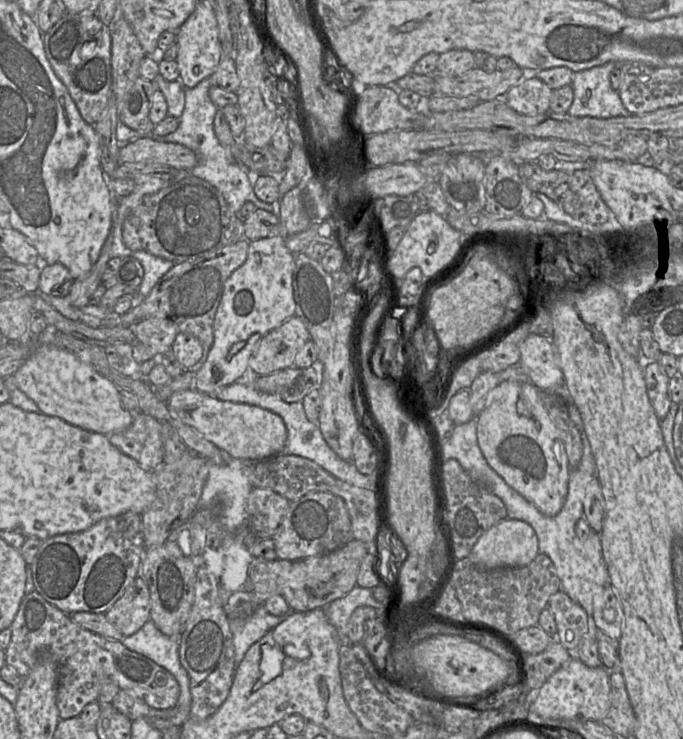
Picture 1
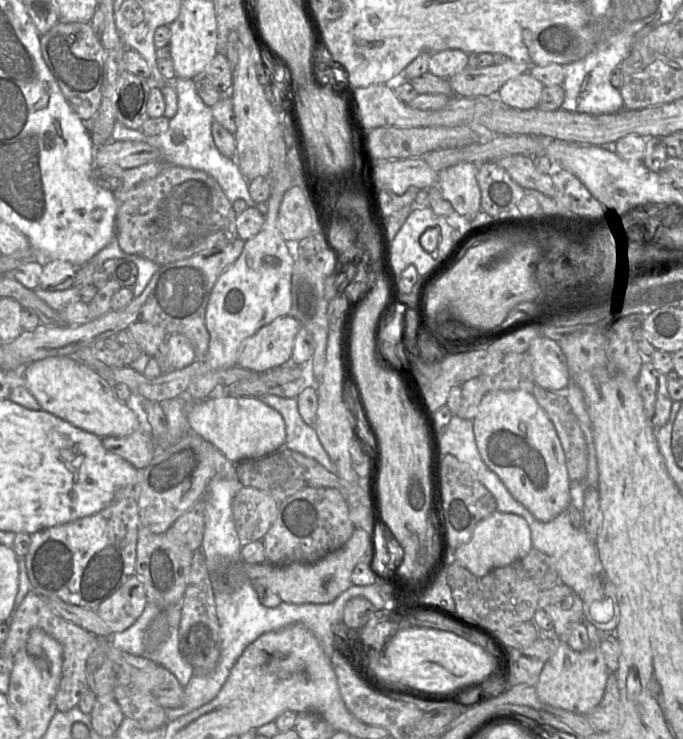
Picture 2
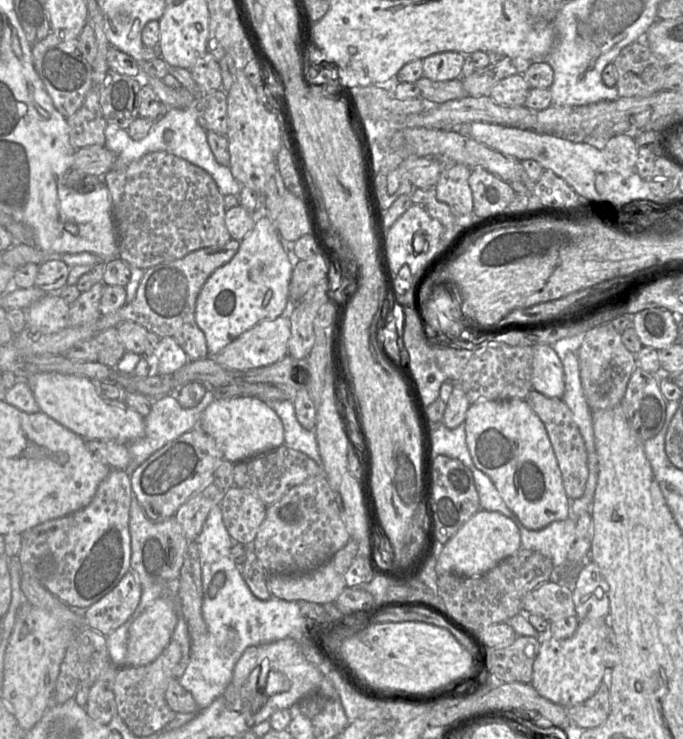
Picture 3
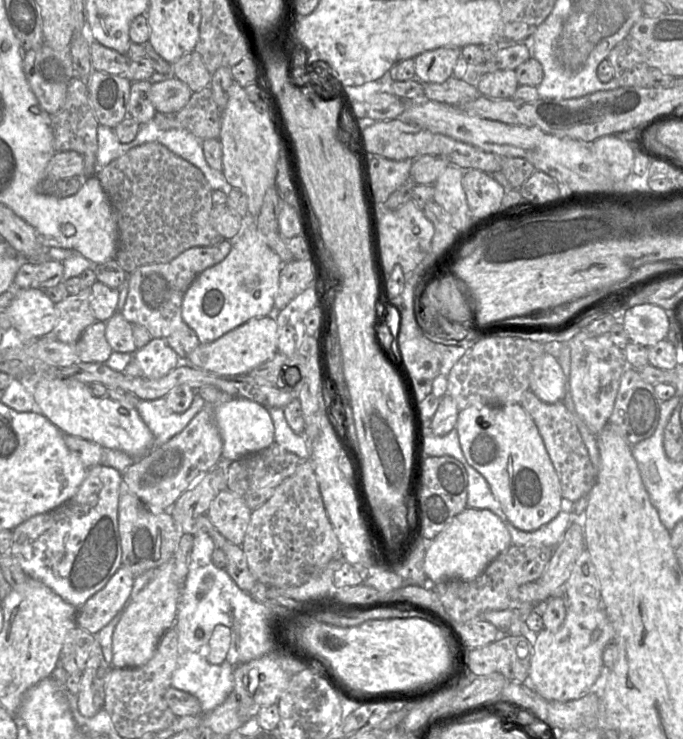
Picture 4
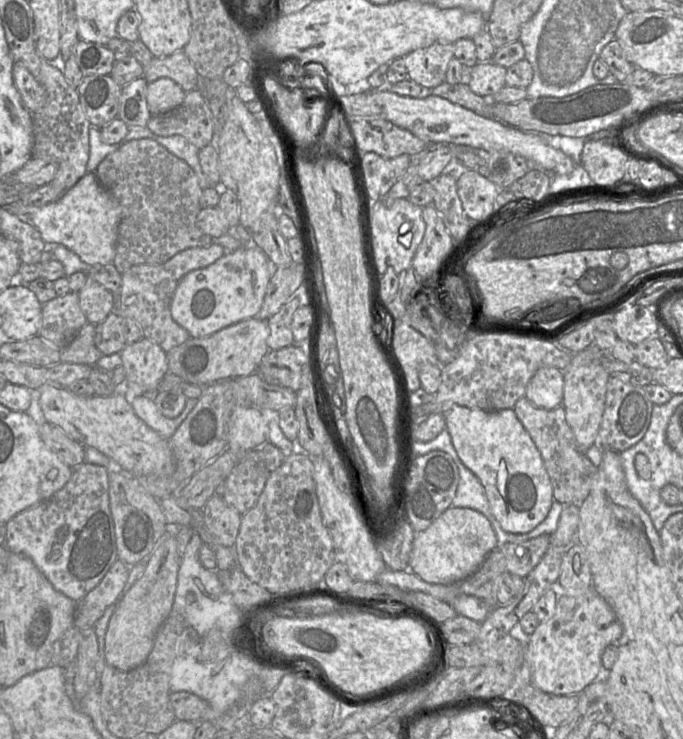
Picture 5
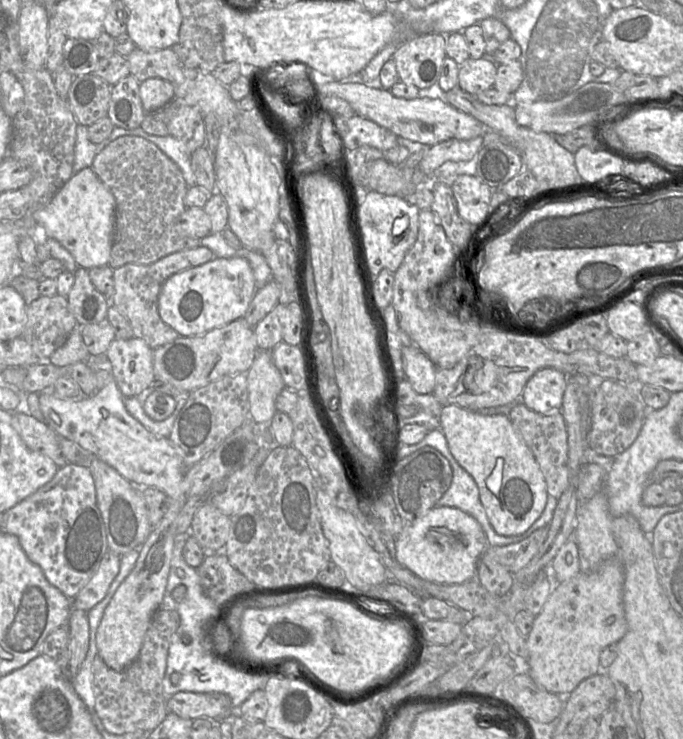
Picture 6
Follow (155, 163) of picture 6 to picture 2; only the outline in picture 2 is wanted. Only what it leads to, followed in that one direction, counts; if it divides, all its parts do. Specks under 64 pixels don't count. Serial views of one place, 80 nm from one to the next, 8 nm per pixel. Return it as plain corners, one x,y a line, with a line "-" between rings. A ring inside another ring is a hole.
163,162
162,169
156,176
139,182
128,191
123,191
122,185
120,189
114,192
114,197
117,203
115,235
118,240
119,247
126,254
134,254
141,256
160,266
167,263
186,259
201,252
209,251
215,247
227,245
238,238
236,227
236,214
232,208
231,202
225,196
218,182
212,176
201,170
195,170
192,168
182,167

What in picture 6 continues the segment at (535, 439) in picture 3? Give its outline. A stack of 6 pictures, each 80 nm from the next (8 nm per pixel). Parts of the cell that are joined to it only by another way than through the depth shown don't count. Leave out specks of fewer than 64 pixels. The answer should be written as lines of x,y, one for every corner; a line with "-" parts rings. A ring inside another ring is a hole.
446,405
442,407
440,428
453,457
476,482
480,501
495,532
501,536
526,532
543,513
548,493
532,451
508,415
480,413
457,405

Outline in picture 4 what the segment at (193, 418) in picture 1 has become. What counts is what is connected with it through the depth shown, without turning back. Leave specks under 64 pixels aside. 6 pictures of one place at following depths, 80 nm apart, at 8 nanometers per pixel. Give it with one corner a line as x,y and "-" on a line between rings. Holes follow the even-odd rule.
240,397
222,401
215,408
214,419
223,441
222,458
225,460
237,460
275,443
274,424
270,411
254,401

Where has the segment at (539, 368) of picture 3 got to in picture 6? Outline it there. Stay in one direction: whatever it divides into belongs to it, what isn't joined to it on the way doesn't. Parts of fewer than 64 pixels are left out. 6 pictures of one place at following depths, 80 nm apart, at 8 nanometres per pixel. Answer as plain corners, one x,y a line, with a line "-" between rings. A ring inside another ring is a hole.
555,368
538,370
526,383
521,402
540,414
561,411
567,378

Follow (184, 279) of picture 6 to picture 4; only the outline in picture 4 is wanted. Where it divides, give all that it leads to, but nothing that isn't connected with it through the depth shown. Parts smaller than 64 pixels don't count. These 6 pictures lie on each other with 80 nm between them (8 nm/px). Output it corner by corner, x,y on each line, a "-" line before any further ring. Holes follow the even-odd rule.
244,219
245,225
232,242
229,254
220,263
202,271
186,291
182,302
182,318
195,331
200,343
210,343
252,318
273,314
274,297
278,290
283,262
267,245
258,231
255,220

